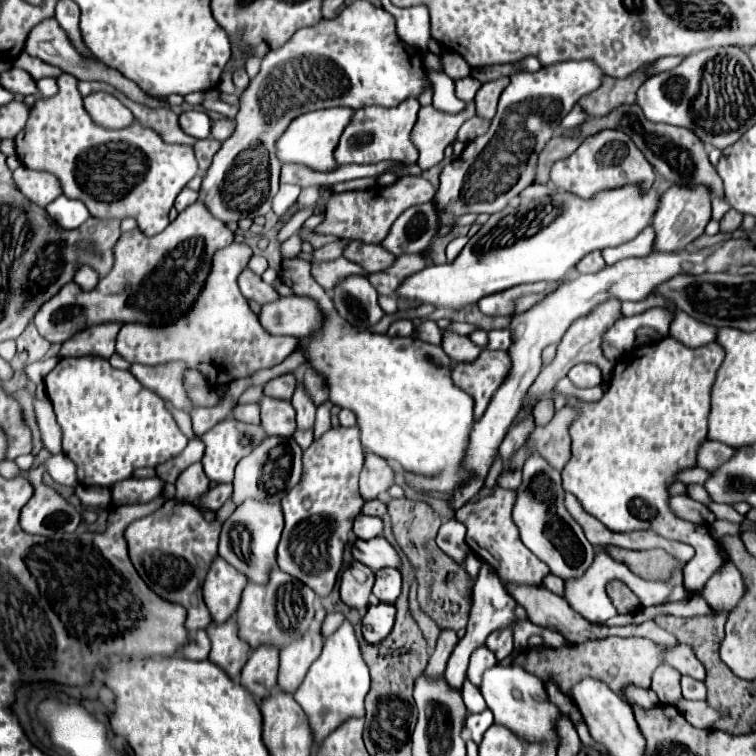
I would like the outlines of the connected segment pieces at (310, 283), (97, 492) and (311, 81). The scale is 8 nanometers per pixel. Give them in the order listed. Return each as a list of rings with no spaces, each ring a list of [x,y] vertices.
[[[285,259],[281,263],[281,275],[285,275],[285,285],[293,287],[295,295],[313,295],[313,299],[321,299],[321,307],[325,311],[333,311],[333,319],[325,325],[325,331],[319,335],[301,341],[305,347],[305,355],[317,373],[325,375],[329,387],[329,401],[343,409],[351,409],[357,415],[357,425],[361,429],[361,443],[365,451],[375,453],[387,461],[399,463],[405,471],[435,477],[445,469],[459,469],[467,455],[469,433],[475,425],[475,401],[469,393],[459,389],[453,379],[453,359],[441,349],[441,345],[425,343],[417,337],[389,337],[379,333],[367,333],[347,325],[333,309],[333,301],[319,287],[319,283],[311,275],[311,263],[305,259]]]
[[[75,485],[75,495],[81,499],[85,507],[111,509],[111,491],[107,487],[85,487]]]
[[[355,1],[345,7],[337,19],[323,19],[317,27],[301,29],[277,51],[269,51],[261,63],[259,75],[249,83],[241,93],[239,113],[235,117],[235,133],[221,145],[219,153],[213,157],[211,167],[207,169],[201,189],[199,203],[203,203],[213,217],[223,223],[237,223],[245,217],[255,219],[271,211],[271,201],[279,191],[279,169],[281,163],[273,155],[275,139],[285,131],[285,127],[299,115],[307,111],[327,109],[327,107],[349,107],[361,109],[369,105],[379,107],[397,107],[409,97],[419,97],[423,91],[433,89],[433,83],[423,65],[423,53],[415,47],[405,45],[395,33],[393,17],[375,7],[369,1]]]

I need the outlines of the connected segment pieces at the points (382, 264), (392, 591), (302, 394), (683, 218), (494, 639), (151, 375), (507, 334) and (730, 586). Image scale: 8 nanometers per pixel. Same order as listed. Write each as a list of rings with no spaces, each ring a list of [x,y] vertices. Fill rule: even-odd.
[[[351,241],[343,249],[343,257],[349,261],[355,261],[355,263],[361,263],[361,267],[365,267],[365,271],[369,271],[369,273],[385,271],[395,261],[395,255],[389,253],[387,249],[383,249],[381,245],[367,245],[367,243],[359,243],[359,241]]]
[[[379,569],[379,571],[375,571],[373,595],[381,603],[395,603],[401,595],[401,587],[403,587],[403,577],[397,569]]]
[[[301,379],[297,381],[295,393],[293,393],[293,397],[291,397],[291,403],[293,403],[295,411],[297,411],[297,427],[299,427],[299,429],[309,429],[309,427],[313,427],[313,421],[315,421],[315,403],[313,403],[313,399],[307,395],[305,385],[303,385]]]
[[[669,187],[661,199],[659,207],[653,215],[655,243],[653,251],[683,251],[693,239],[703,235],[707,221],[711,219],[711,199],[709,191],[703,187]]]
[[[503,627],[503,629],[493,631],[493,633],[487,637],[485,645],[487,645],[489,649],[493,649],[493,653],[495,653],[495,657],[497,657],[499,661],[503,661],[503,659],[513,651],[513,627]]]
[[[175,361],[175,363],[165,363],[165,365],[139,365],[133,363],[129,367],[129,371],[143,383],[143,387],[155,391],[157,395],[161,395],[165,401],[173,403],[175,409],[183,409],[183,411],[191,411],[187,399],[185,399],[185,391],[183,391],[183,375],[185,375],[185,363],[183,361]]]
[[[497,329],[489,333],[489,347],[487,349],[503,349],[507,351],[511,347],[511,331],[509,329]]]
[[[731,561],[725,563],[719,571],[715,571],[703,589],[705,601],[715,611],[733,611],[733,607],[737,607],[743,595],[745,595],[743,575]]]

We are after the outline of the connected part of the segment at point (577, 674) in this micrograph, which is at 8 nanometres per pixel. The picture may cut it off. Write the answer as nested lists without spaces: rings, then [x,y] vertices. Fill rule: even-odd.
[[[607,637],[607,639],[597,639],[597,641],[581,643],[575,647],[561,647],[561,649],[549,649],[549,647],[541,649],[541,651],[525,649],[519,653],[519,657],[513,663],[521,665],[525,671],[529,671],[541,679],[553,677],[565,695],[569,695],[569,687],[573,683],[577,683],[577,679],[583,679],[585,675],[593,675],[595,679],[609,683],[609,687],[613,691],[619,691],[619,695],[623,697],[623,687],[627,683],[635,683],[639,687],[649,687],[651,673],[655,671],[655,667],[661,661],[667,661],[669,665],[679,669],[681,675],[695,677],[697,681],[705,679],[705,669],[693,655],[691,647],[679,645],[673,649],[663,649],[663,647],[657,647],[653,641],[641,639],[641,637],[627,637],[627,639],[625,637]]]

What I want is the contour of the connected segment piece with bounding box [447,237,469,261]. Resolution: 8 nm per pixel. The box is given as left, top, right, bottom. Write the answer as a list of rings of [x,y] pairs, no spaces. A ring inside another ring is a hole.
[[[457,237],[457,239],[453,239],[453,241],[447,245],[447,261],[453,261],[453,259],[461,253],[461,249],[465,247],[467,241],[469,241],[469,237]]]

